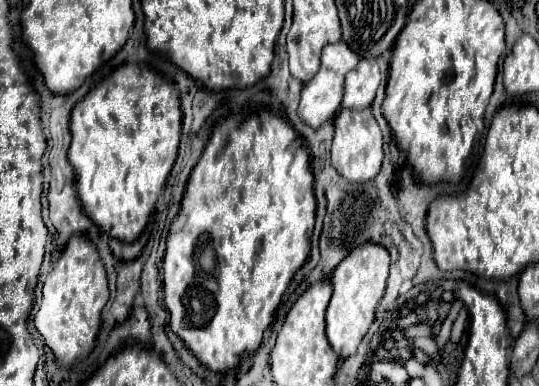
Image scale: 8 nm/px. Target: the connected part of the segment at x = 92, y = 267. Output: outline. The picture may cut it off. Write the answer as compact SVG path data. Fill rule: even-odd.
M73 236L49 272L43 284L43 302L35 316L35 328L51 348L55 362L63 368L85 360L95 346L95 338L101 326L101 310L109 300L107 276L97 248L87 236Z

